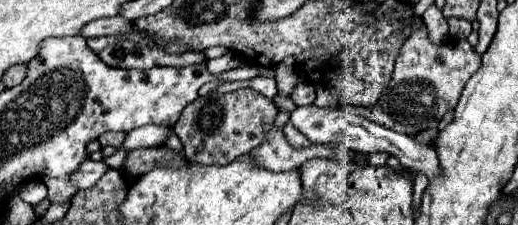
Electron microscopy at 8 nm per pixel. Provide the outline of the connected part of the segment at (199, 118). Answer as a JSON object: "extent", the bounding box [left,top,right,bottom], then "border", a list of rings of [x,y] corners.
{"extent":[173,88,279,166],"border":[[[239,88],[235,92],[217,96],[207,94],[197,98],[181,112],[181,118],[173,126],[173,132],[183,142],[189,162],[203,166],[223,166],[257,148],[257,144],[261,144],[265,138],[265,132],[273,126],[277,112],[279,110],[273,100],[261,96],[253,88]]]}

